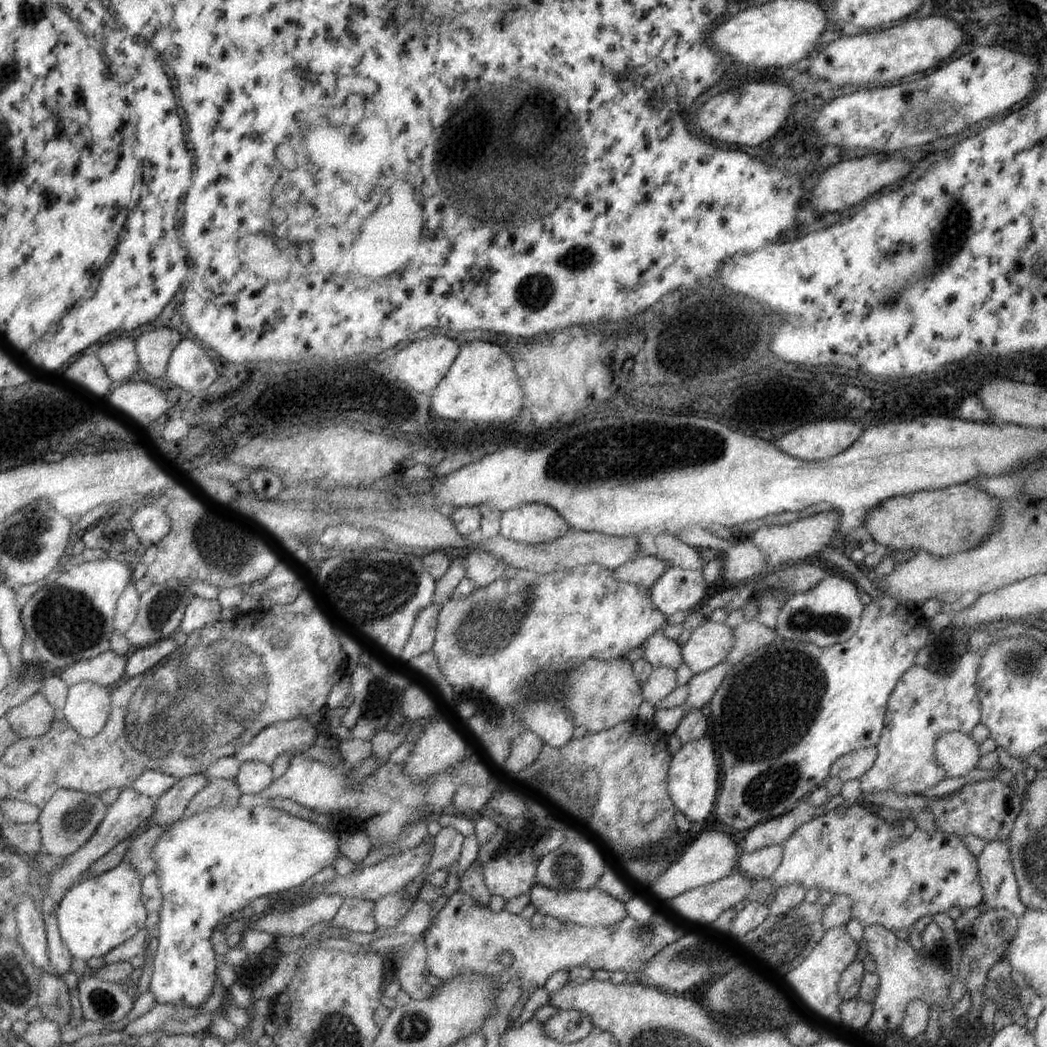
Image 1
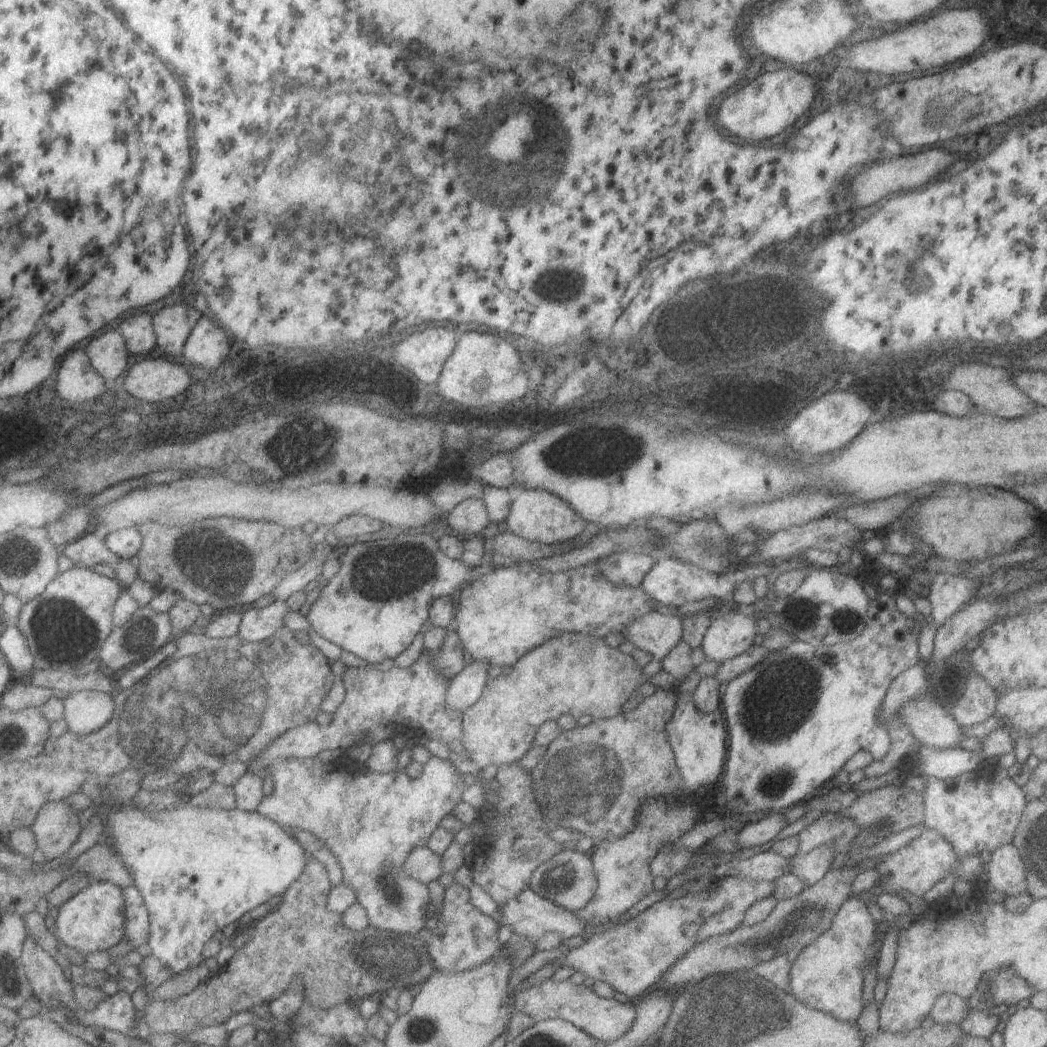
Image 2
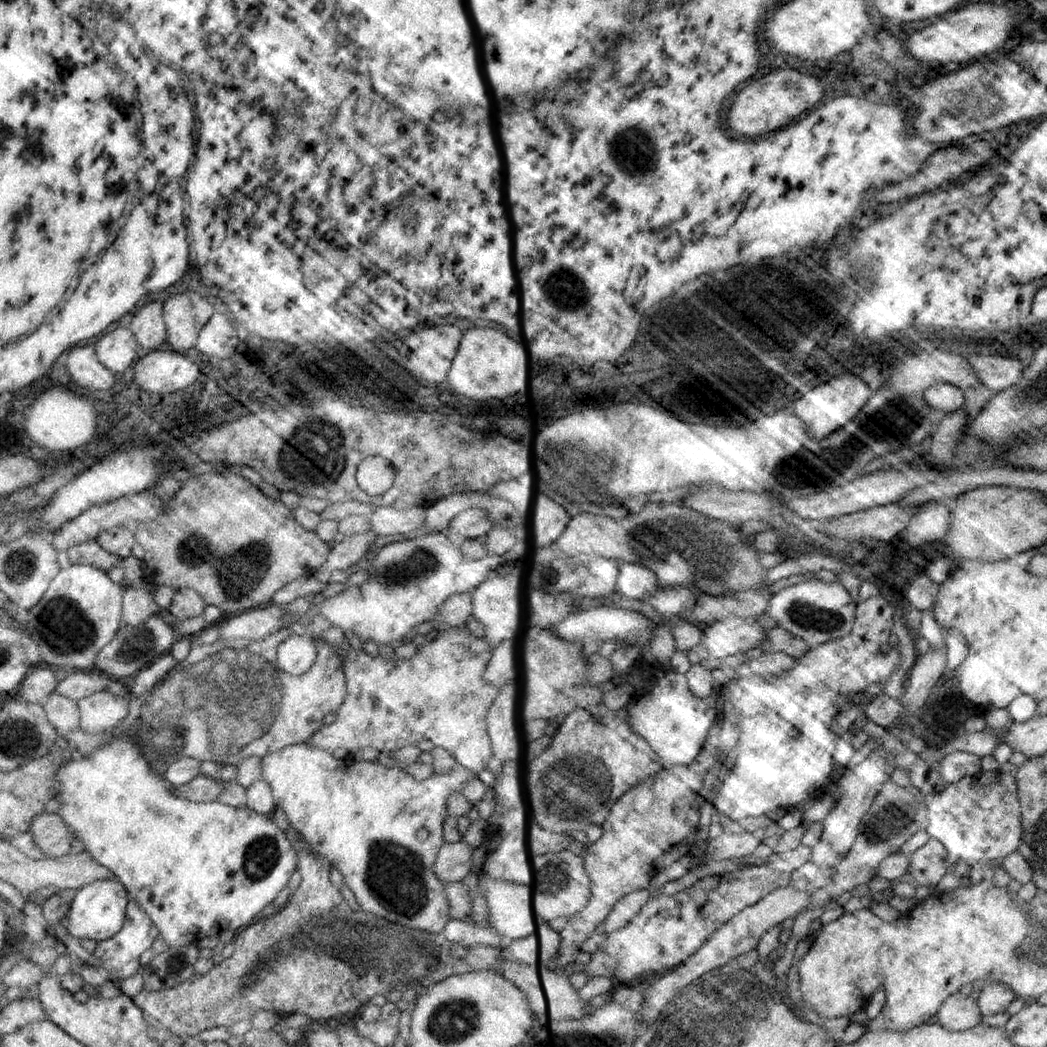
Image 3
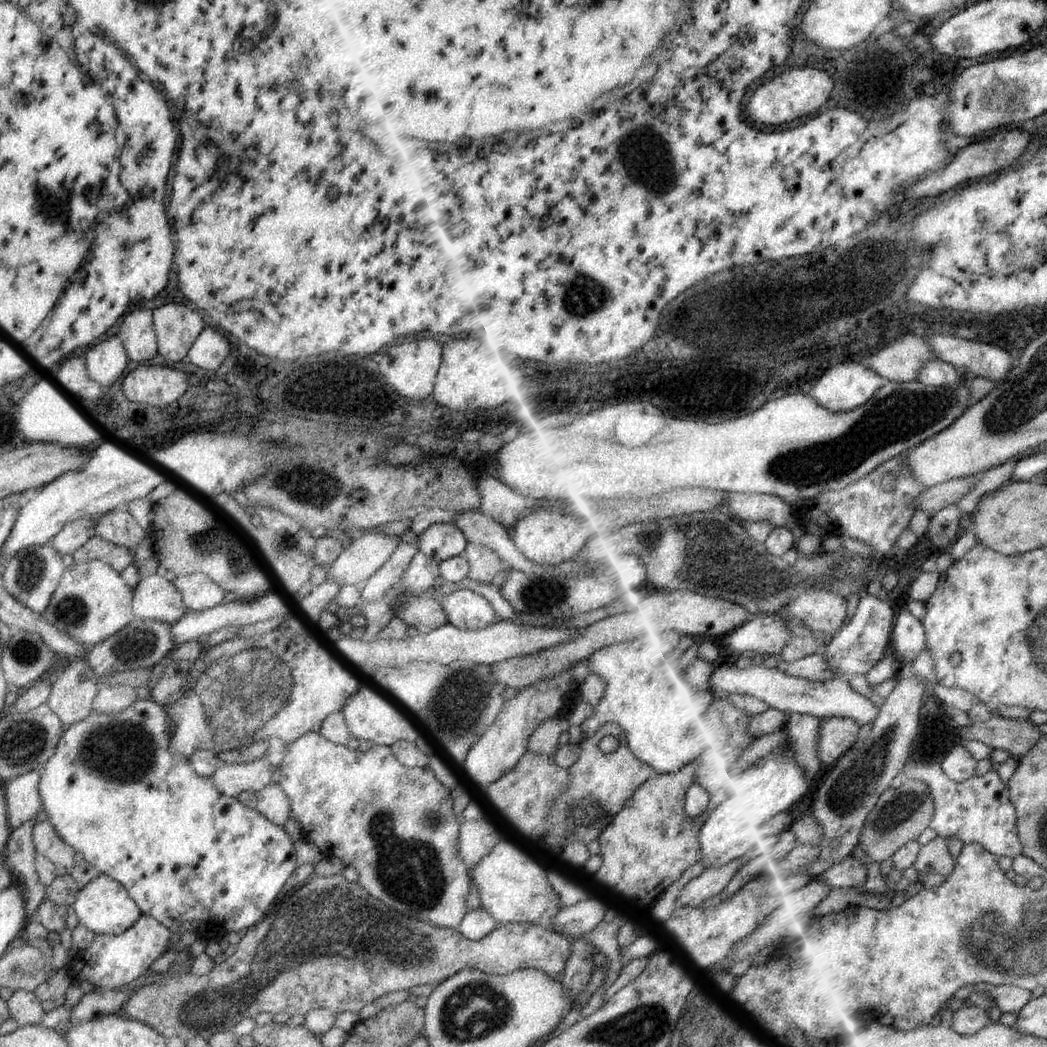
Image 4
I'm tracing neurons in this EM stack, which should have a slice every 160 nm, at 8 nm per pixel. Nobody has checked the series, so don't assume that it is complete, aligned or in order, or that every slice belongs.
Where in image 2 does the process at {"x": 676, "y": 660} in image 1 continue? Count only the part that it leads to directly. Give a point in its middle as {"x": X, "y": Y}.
{"x": 656, "y": 635}

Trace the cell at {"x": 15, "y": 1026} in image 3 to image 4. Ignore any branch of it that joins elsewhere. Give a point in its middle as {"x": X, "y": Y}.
{"x": 26, "y": 1009}

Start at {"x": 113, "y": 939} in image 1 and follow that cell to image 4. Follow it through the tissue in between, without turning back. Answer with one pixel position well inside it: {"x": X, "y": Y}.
{"x": 104, "y": 907}

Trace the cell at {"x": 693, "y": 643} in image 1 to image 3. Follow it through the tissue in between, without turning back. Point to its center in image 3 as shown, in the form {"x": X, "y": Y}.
{"x": 731, "y": 637}

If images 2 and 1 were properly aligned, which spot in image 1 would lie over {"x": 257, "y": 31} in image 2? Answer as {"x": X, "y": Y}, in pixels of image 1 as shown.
{"x": 254, "y": 35}

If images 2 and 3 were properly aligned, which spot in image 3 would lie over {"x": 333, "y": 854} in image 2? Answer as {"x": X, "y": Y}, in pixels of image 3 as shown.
{"x": 341, "y": 853}

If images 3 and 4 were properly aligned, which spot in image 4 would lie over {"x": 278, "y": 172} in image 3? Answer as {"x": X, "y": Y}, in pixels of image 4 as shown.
{"x": 264, "y": 186}

